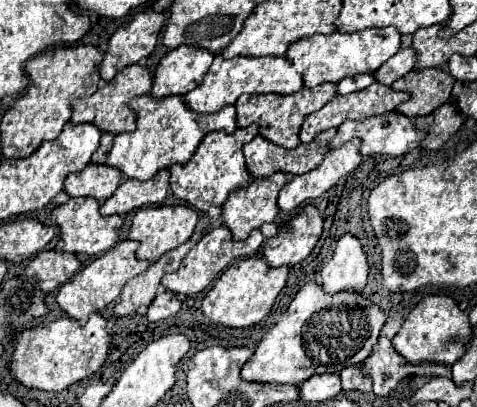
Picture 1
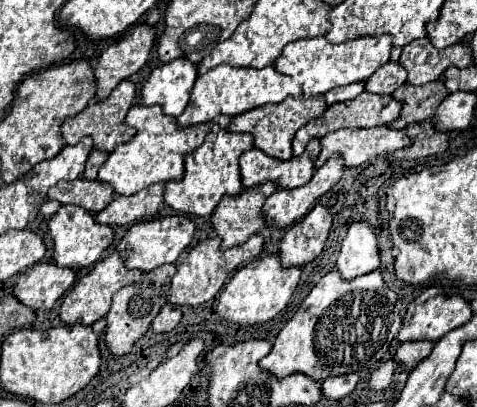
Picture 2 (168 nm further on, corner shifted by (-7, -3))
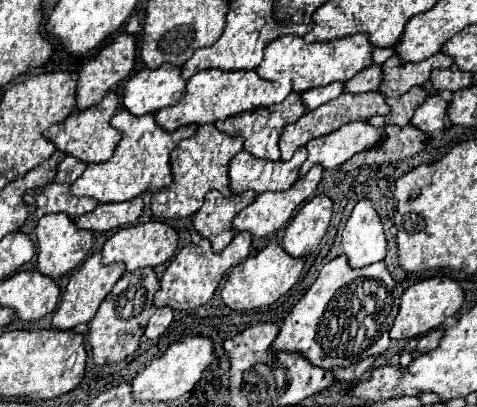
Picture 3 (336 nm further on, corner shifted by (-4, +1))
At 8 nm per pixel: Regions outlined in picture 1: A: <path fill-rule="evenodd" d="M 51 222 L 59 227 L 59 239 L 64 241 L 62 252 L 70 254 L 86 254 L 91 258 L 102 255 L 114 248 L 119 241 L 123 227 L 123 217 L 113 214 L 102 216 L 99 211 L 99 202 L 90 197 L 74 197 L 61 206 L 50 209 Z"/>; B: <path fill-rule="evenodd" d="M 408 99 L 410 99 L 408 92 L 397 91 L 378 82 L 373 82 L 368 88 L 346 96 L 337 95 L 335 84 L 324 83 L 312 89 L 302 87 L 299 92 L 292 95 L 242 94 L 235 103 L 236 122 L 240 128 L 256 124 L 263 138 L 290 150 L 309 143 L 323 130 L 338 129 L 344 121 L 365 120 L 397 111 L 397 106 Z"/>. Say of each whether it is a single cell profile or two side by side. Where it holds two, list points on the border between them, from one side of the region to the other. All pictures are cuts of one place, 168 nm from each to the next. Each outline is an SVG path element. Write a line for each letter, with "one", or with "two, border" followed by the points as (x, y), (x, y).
A: one
B: two, border (337, 95), (316, 111), (310, 113), (301, 122), (297, 133), (297, 138), (301, 143)

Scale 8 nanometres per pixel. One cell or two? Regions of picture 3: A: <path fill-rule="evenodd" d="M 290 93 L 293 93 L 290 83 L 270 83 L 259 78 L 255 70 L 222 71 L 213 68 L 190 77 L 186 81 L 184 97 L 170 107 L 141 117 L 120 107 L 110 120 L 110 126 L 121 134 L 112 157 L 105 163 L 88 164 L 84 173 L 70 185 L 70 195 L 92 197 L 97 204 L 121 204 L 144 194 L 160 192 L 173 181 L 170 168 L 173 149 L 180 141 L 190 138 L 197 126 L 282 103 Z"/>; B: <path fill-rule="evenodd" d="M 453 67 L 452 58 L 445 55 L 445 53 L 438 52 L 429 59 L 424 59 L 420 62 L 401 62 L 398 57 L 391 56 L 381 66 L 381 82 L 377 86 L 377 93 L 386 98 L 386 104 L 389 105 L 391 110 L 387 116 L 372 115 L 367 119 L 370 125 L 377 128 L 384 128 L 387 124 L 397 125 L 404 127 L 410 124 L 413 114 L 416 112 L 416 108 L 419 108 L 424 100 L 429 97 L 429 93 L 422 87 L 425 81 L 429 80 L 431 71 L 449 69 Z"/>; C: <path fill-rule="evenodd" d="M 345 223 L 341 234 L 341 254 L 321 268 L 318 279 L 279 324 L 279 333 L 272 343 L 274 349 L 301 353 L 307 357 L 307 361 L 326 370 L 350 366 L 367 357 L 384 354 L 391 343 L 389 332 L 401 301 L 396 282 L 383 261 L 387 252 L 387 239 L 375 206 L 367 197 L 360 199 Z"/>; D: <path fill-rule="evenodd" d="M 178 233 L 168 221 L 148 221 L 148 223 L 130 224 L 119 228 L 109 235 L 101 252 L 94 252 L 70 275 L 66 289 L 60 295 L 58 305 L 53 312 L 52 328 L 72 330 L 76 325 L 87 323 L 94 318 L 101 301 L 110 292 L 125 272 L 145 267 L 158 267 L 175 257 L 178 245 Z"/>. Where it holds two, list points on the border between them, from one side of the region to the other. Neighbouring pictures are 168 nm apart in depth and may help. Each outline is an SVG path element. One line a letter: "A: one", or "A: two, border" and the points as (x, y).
A: two, border (153, 114), (153, 119), (168, 132), (186, 124), (194, 124), (196, 126)
B: two, border (421, 86), (411, 86), (399, 96), (388, 96), (386, 98)
C: two, border (341, 254), (346, 257), (353, 267), (361, 267), (377, 260), (382, 260)
D: two, border (101, 252), (100, 259), (103, 262), (107, 264), (118, 261), (125, 271)

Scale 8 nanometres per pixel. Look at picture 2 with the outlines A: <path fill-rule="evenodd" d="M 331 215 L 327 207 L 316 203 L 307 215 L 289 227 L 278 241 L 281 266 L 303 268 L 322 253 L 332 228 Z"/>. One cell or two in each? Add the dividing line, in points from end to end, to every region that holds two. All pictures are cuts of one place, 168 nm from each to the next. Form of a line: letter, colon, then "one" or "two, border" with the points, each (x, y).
A: one

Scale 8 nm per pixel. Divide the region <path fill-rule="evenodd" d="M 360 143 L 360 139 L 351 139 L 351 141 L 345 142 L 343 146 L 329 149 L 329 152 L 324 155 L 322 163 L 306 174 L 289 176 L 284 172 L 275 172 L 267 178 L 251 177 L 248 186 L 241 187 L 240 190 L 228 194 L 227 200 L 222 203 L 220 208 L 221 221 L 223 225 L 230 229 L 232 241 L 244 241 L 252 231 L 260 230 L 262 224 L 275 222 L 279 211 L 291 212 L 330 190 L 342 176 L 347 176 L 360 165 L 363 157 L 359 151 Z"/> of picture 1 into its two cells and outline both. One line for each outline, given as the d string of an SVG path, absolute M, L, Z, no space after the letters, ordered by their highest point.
M351 139L351 141L345 142L343 146L329 149L318 167L306 172L306 174L290 176L289 181L286 182L285 186L282 186L278 194L277 205L279 211L291 212L312 199L319 198L324 192L336 185L342 176L347 176L347 174L353 172L360 165L363 157L359 151L360 143L360 139Z
M275 172L267 178L251 177L248 186L241 187L240 190L228 194L227 200L222 203L221 221L223 225L230 229L233 242L244 241L252 231L261 229L266 222L275 222L279 214L277 205L278 194L282 186L286 185L290 176L284 172Z

